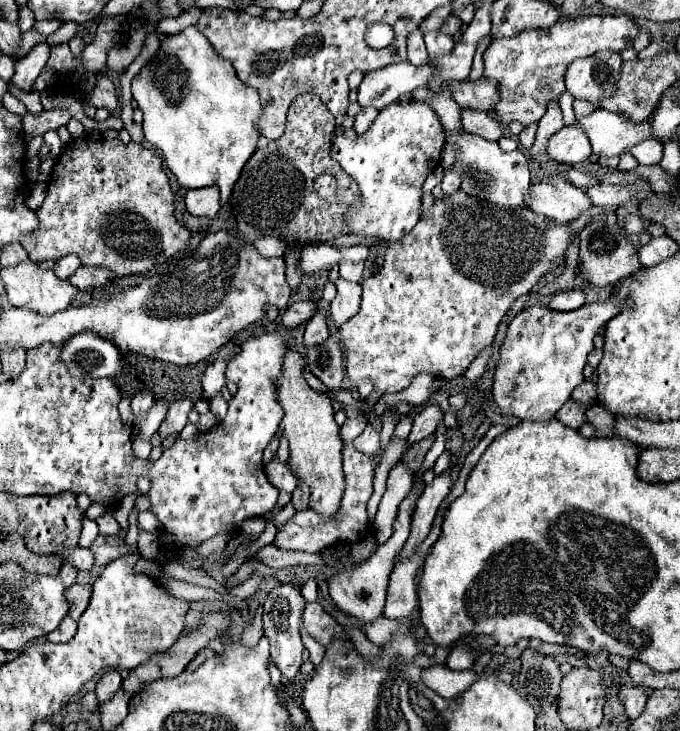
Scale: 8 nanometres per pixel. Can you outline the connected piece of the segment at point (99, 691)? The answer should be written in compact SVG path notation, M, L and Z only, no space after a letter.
M108 670L106 674L102 674L102 678L96 682L96 696L98 702L106 702L110 700L122 686L122 678L118 674L118 670Z

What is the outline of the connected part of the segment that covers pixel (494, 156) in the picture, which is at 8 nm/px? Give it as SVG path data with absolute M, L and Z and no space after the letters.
M454 134L450 138L460 154L454 164L454 168L464 168L464 184L462 190L470 196L488 200L500 208L522 208L524 204L524 192L528 192L530 186L530 170L528 170L528 158L524 156L522 150L514 152L502 152L498 144L492 144L484 138L478 138L476 134Z

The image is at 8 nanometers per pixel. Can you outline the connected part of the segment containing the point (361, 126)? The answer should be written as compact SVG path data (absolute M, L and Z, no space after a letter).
M362 108L358 114L356 114L356 122L354 122L354 130L356 134L362 134L370 128L370 124L374 122L374 118L378 116L378 110L376 108Z

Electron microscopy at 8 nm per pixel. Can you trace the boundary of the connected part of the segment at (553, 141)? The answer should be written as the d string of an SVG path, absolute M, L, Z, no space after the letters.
M566 126L560 132L556 132L554 136L550 136L544 154L550 162L576 166L588 160L588 156L592 154L592 148L584 132L580 132L580 128Z

